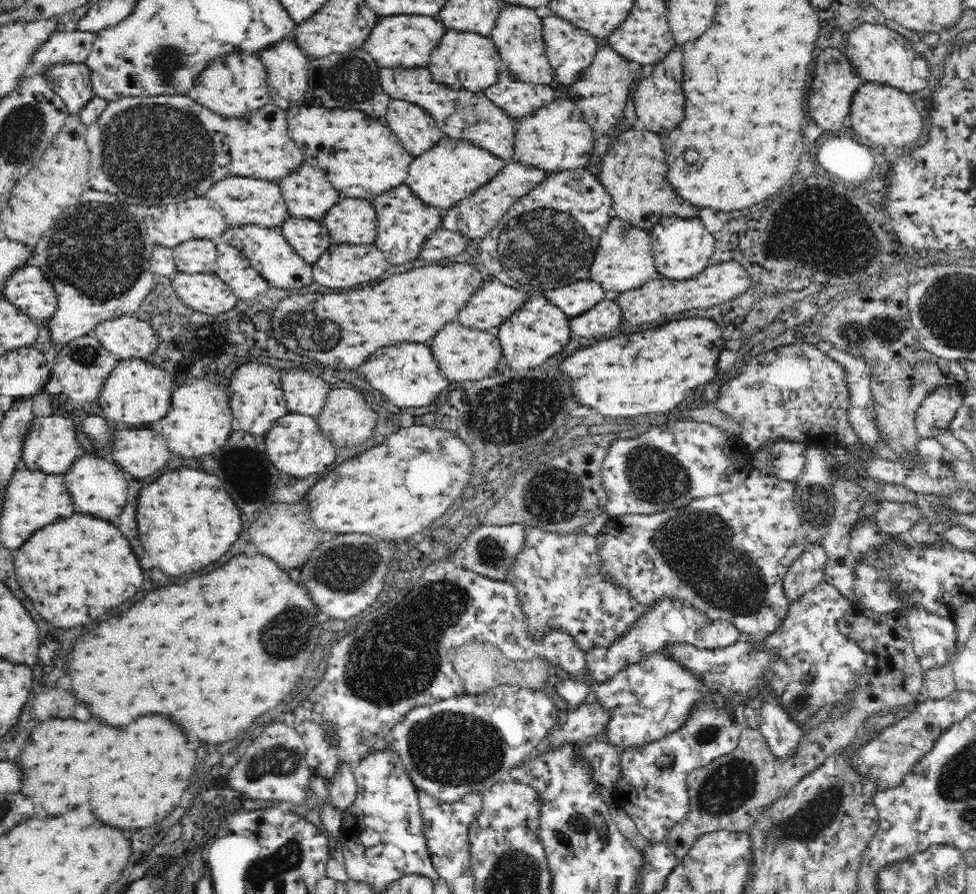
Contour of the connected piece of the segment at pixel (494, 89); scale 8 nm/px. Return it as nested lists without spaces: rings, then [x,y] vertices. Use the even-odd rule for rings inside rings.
[[[500,70],[498,84],[494,83],[494,86],[486,88],[484,94],[514,118],[530,116],[556,98],[554,88],[514,80],[510,70]]]

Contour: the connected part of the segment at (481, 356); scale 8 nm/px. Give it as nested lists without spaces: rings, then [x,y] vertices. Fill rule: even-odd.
[[[450,324],[450,326],[446,326],[446,330],[442,330],[438,334],[438,338],[434,338],[432,346],[434,346],[434,354],[438,354],[442,374],[446,374],[446,378],[454,380],[454,382],[466,382],[466,380],[484,378],[494,368],[497,368],[498,363],[502,360],[500,339],[491,330],[476,330],[464,328],[464,326],[458,326],[458,324]]]

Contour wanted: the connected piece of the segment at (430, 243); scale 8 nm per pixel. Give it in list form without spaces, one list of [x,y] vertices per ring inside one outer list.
[[[441,226],[435,228],[423,240],[418,251],[418,263],[441,262],[454,259],[464,249],[472,244],[463,238],[462,234],[444,230]]]

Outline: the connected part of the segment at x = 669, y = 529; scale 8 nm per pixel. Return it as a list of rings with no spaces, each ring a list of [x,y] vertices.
[[[755,467],[750,472],[749,480],[745,486],[735,488],[735,490],[724,493],[723,495],[712,495],[694,499],[688,506],[668,512],[624,516],[611,515],[605,527],[597,534],[598,548],[600,549],[603,561],[607,562],[607,564],[604,565],[604,571],[608,571],[610,575],[614,575],[618,583],[624,583],[624,585],[628,586],[630,593],[632,593],[640,603],[648,605],[649,607],[656,606],[656,604],[662,602],[662,600],[681,602],[684,606],[705,616],[710,622],[716,622],[718,620],[729,622],[738,630],[741,639],[749,644],[755,652],[764,652],[769,655],[770,660],[767,668],[772,670],[772,673],[774,673],[778,679],[784,680],[786,678],[786,672],[788,672],[788,657],[774,653],[764,642],[766,642],[770,636],[776,634],[776,632],[784,626],[784,622],[786,622],[786,616],[788,612],[790,612],[791,600],[790,597],[788,597],[788,593],[786,593],[784,578],[786,578],[790,566],[794,565],[795,561],[798,561],[802,557],[808,543],[801,518],[795,509],[795,502],[793,501],[795,497],[794,489],[795,486],[793,482],[780,480],[770,473],[764,473],[762,468],[758,469]]]

